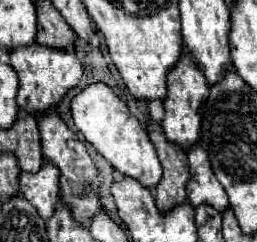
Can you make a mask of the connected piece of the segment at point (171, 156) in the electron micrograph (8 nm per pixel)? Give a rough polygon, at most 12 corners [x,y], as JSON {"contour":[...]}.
{"contour":[[158,121],[148,135],[162,163],[156,185],[160,211],[186,201],[188,159]]}

